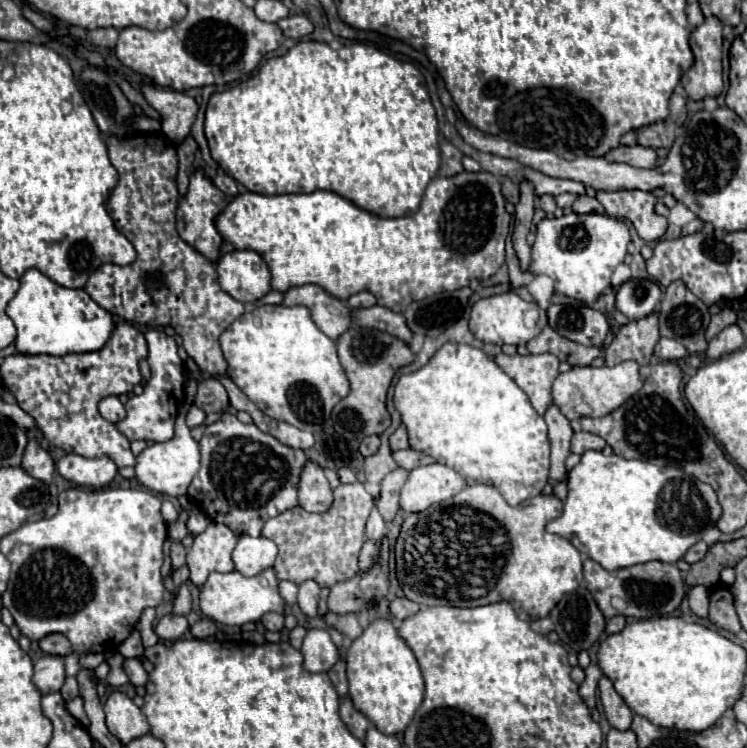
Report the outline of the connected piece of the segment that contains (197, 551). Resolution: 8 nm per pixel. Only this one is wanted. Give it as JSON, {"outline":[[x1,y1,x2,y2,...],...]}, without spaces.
{"outline":[[210,522,208,528,194,538,194,544,186,554,190,580,196,586,202,586,210,572,232,572,232,550,236,542,238,536,228,526]]}

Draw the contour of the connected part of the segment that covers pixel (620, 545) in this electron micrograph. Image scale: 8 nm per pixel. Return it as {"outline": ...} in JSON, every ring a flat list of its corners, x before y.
{"outline":[[588,450,582,460,568,472,568,498,560,518,552,520,546,530,566,538,582,556,592,558,604,570,628,568,652,560,676,562,690,546,702,540,702,532,714,526,722,514,716,492,712,486,696,486,680,468,658,468,644,460,626,460,622,456,604,456,602,452]]}

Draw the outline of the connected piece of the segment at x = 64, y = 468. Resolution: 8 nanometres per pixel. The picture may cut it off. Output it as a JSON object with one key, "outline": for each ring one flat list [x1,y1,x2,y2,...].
{"outline":[[66,454,56,462,56,470,72,484,104,488,116,476,116,464,110,458,84,458]]}

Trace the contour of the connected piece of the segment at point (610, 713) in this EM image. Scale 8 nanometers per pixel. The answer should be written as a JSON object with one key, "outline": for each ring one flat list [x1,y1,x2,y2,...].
{"outline":[[602,676,598,682,598,688,600,688,600,700,604,706,604,714,606,714,608,724,616,730,628,730,632,724,632,712,624,704,624,700,616,694,612,682,606,676]]}

